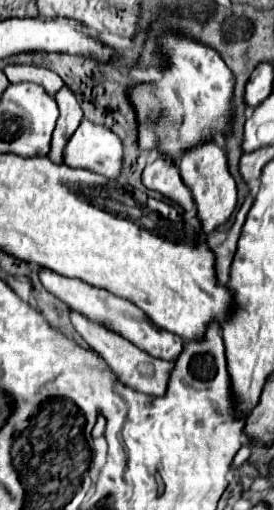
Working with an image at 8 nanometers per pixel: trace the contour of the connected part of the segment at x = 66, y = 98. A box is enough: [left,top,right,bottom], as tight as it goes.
[49,87,83,163]

